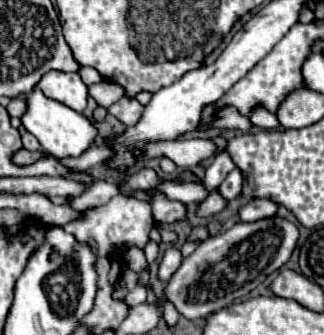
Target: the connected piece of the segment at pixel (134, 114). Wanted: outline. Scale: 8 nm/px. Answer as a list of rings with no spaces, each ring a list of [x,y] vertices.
[[[122,97],[108,108],[108,111],[126,126],[135,125],[141,118],[144,106],[136,99]]]

